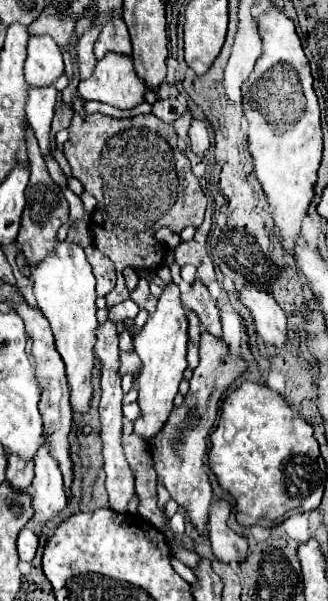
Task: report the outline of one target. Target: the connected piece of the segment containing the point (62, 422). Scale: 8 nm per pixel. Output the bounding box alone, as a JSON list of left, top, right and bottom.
[16,298,72,494]

